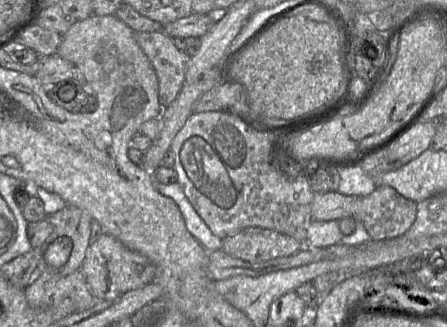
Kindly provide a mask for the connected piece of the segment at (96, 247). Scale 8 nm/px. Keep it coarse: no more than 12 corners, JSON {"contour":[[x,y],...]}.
{"contour":[[107,233],[81,271],[98,301],[149,284],[156,267]]}

